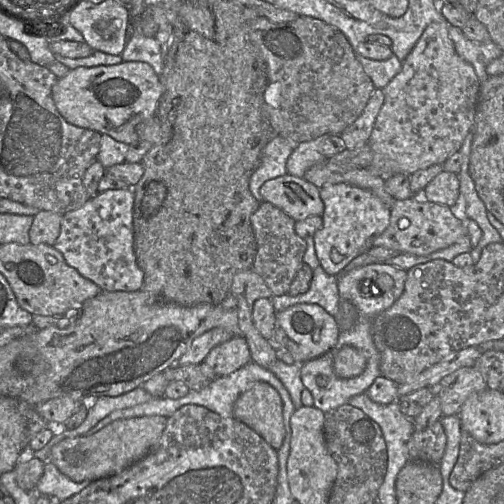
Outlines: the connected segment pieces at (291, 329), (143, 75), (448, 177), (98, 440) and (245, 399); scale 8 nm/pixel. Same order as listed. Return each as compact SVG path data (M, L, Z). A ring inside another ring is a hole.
M297 304L276 312L276 326L308 350L308 361L335 349L340 329L333 316L317 304Z
M121 62L116 65L78 67L59 78L52 88L52 98L61 116L70 124L107 134L116 141L132 145L145 130L144 121L153 118L163 94L161 77L145 62Z
M442 170L427 184L420 197L451 208L459 203L459 194L458 175Z
M163 416L115 420L94 434L59 441L51 448L49 461L74 482L110 477L143 458L161 437L166 421Z
M266 383L254 385L235 402L233 418L260 435L279 450L285 438L283 406L278 392Z

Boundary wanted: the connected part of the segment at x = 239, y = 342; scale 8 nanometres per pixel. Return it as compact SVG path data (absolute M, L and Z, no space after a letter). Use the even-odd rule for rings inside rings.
M242 335L214 347L204 360L204 365L213 378L224 377L251 362L249 347Z

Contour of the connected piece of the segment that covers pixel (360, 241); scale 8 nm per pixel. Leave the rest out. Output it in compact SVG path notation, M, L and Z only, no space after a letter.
M344 183L323 186L319 189L319 193L324 204L324 212L321 216L323 225L312 238L320 266L327 274L338 276L354 258L367 253L374 246L374 240L389 225L390 209L372 192Z

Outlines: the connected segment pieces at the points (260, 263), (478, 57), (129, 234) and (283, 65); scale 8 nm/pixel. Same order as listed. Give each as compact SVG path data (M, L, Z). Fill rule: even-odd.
M261 202L251 216L256 240L256 256L252 269L264 280L273 296L287 294L298 269L303 264L306 241L295 232L295 221L274 205Z
M451 25L448 26L448 34L457 54L473 66L479 82L487 80L486 67L503 54L502 50L491 40L485 43L471 41L466 38L462 29Z
M133 188L107 190L96 193L82 207L62 216L60 235L53 246L69 266L98 285L103 292L136 292L142 289L144 272L137 263L134 250L133 203Z
M259 16L249 22L248 32L267 66L263 109L276 136L289 138L295 143L321 136L340 136L362 114L376 88L356 58L347 37L338 28L310 16L299 16L287 23Z

